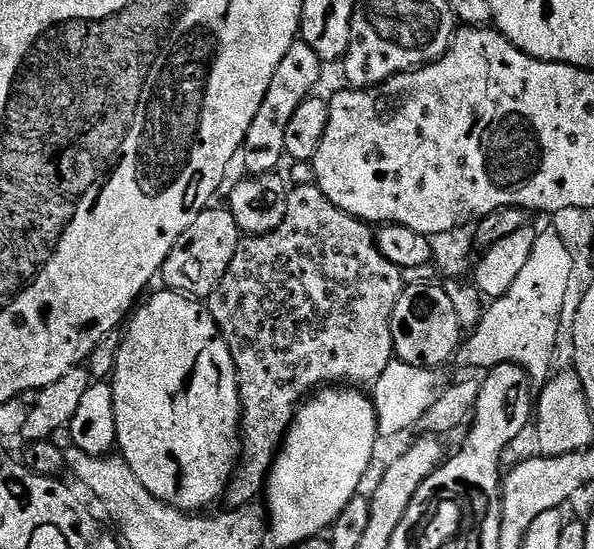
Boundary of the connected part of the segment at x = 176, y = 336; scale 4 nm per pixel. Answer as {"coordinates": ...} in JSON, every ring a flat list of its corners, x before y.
{"coordinates":[[165,288,159,290,159,294,151,293,133,311,114,362,116,446,119,451,122,449,121,461,128,470,130,465,138,486,148,488,152,496,177,510,202,512,205,506,225,495,240,458,242,401,238,373,232,352,209,309,185,294,175,294]]}

